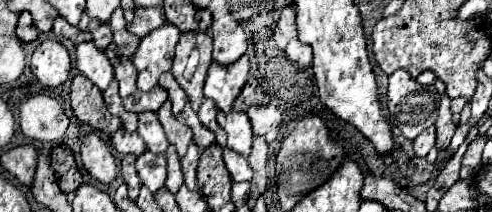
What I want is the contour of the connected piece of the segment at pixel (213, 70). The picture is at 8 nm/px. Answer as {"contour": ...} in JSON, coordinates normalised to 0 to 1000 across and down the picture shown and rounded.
{"contour":[[[494,259],[486,288],[470,297],[465,316],[429,297],[417,382],[417,458],[433,467],[445,524],[465,533],[474,514],[478,467],[490,439],[490,410],[502,392],[502,354],[506,354],[502,259]]]}

